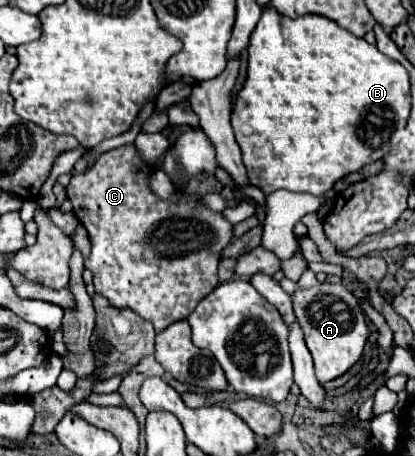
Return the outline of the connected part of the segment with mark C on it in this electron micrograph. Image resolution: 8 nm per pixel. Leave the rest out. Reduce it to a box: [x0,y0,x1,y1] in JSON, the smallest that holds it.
[66,144,232,332]

